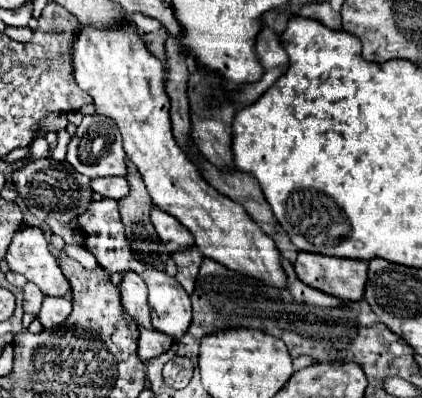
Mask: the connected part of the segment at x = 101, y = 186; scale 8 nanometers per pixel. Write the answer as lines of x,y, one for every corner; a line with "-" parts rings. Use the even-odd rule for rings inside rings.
110,176
110,178
98,178
92,180
92,186
98,194
112,200
122,200
130,192
130,184
124,176

